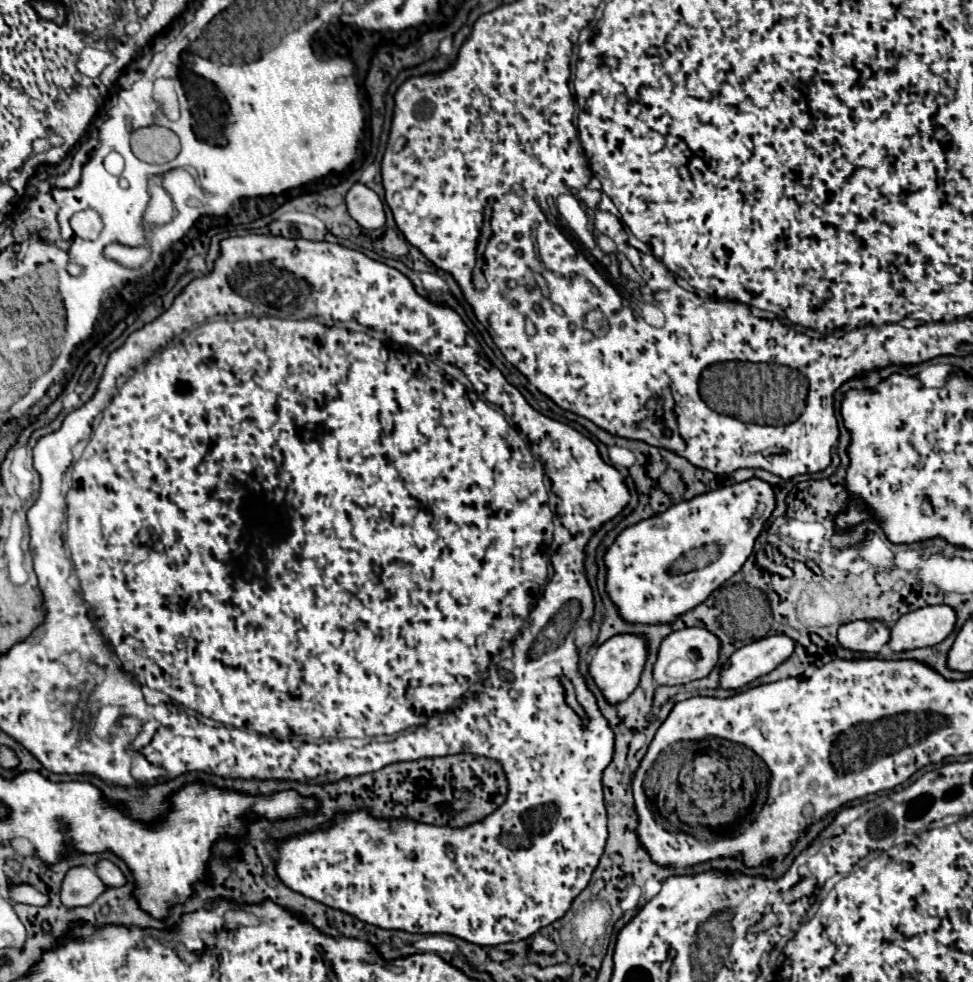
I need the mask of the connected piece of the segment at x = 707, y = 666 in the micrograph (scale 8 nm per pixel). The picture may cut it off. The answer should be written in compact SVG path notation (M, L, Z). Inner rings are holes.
M680 629L670 633L658 651L654 665L654 679L658 685L682 685L696 679L704 679L718 663L720 639L708 629Z

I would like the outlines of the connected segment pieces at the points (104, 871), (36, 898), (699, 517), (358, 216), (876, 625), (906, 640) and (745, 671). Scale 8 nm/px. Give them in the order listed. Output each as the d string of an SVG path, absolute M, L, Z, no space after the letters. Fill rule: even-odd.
M100 861L96 865L96 871L98 871L98 877L104 881L104 885L108 885L108 887L118 887L118 885L126 883L122 871L116 865L112 865L110 861Z
M26 883L10 887L7 897L12 903L32 903L32 905L46 905L48 903L46 895L42 895L40 891L36 891L32 885L26 885Z
M748 479L742 483L734 483L728 487L720 487L708 493L702 493L690 501L682 501L678 505L672 505L668 511L654 515L650 519L644 519L628 529L624 529L614 545L606 551L604 563L608 567L608 579L606 579L606 591L616 603L620 615L630 623L672 623L682 613L694 609L700 605L714 589L718 589L724 581L728 581L734 573L742 569L746 559L754 551L754 543L764 531L768 519L772 517L772 511L776 509L776 495L774 489L762 481L762 479ZM706 543L720 543L724 547L718 561L710 563L708 567L700 571L688 571L688 573L672 573L672 567L680 555L686 551L706 545Z
M354 183L346 195L350 217L364 229L380 229L384 225L384 207L380 197L364 183Z
M872 619L872 621L850 621L838 629L838 641L842 647L848 647L852 651L868 651L878 653L882 645L886 645L890 639L890 629L884 621Z
M928 605L906 613L892 629L892 651L934 647L942 643L956 625L956 611L950 605Z
M772 635L740 647L720 671L720 685L724 689L740 689L750 681L768 675L796 649L796 641L788 635Z

